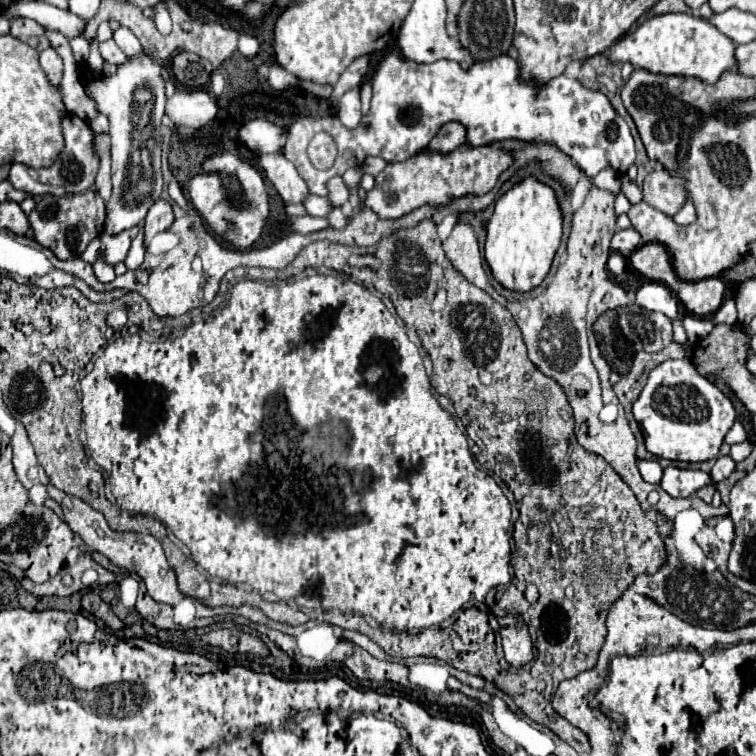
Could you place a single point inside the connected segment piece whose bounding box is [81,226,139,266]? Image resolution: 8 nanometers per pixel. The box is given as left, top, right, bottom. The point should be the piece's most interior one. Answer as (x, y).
(112, 249)

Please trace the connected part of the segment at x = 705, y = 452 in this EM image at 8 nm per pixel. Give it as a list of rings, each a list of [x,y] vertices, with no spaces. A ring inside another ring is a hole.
[[[685,356],[667,360],[651,370],[641,396],[633,404],[633,416],[641,424],[645,446],[653,456],[679,462],[705,462],[717,458],[723,438],[735,422],[735,408]]]

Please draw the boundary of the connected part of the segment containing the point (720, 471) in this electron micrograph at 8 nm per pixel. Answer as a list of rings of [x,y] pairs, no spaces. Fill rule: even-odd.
[[[721,456],[713,470],[711,470],[711,476],[713,476],[713,482],[719,482],[719,480],[725,480],[731,472],[735,470],[735,460],[731,456]]]

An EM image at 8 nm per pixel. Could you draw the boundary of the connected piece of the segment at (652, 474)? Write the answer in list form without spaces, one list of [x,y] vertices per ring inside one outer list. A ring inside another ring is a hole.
[[[639,460],[639,472],[643,476],[643,480],[647,482],[661,482],[663,476],[663,468],[659,466],[657,460]]]

